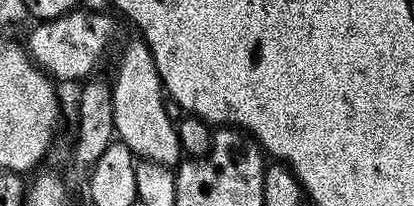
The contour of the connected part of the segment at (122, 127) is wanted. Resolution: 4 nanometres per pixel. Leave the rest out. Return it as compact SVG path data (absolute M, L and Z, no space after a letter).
M136 38L125 46L124 53L120 56L120 65L116 68L116 80L111 81L111 86L118 140L129 147L134 157L162 162L162 166L175 169L182 160L177 125L164 105L164 84L160 80L152 51L143 39Z

